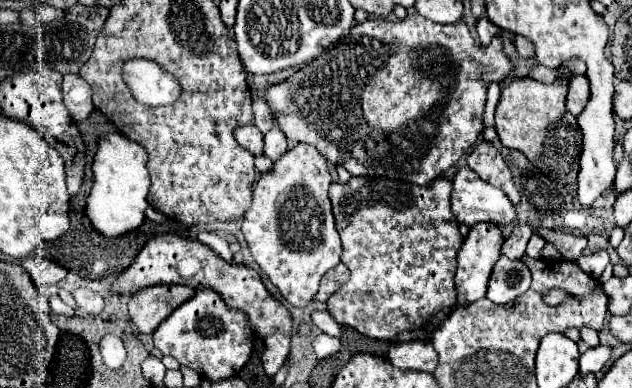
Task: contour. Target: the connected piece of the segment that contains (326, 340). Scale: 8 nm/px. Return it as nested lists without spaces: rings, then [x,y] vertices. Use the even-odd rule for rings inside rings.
[[[319,334],[319,336],[313,336],[313,346],[315,346],[317,358],[325,358],[325,356],[335,354],[341,344],[339,344],[339,338],[335,338],[335,336]]]

